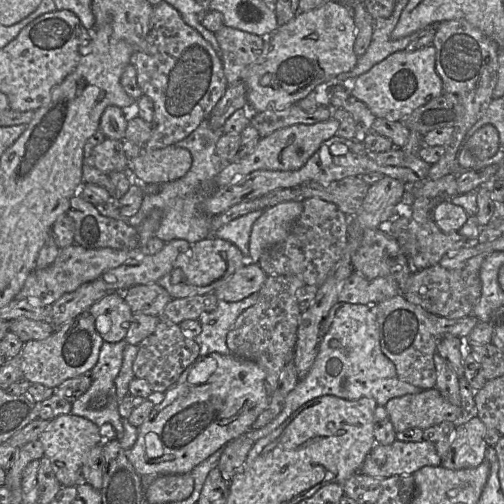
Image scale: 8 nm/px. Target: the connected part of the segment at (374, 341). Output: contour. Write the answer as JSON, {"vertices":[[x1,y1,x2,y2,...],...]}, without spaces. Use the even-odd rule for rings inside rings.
{"vertices":[[338,302,331,308,322,327,319,352,309,373,287,395,279,415,263,428,256,429,257,435,272,433,302,405,324,395,345,400,367,397,374,399,379,406,385,406,392,398,421,391,400,380,395,365,382,352,376,305]]}

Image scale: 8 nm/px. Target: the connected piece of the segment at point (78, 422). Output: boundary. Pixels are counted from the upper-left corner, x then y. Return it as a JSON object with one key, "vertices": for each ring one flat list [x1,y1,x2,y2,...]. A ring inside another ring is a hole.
{"vertices":[[74,414,60,415,40,434,44,456,48,457,57,480,62,486,77,486,82,480,82,465,90,450,102,444,100,428,90,420]]}

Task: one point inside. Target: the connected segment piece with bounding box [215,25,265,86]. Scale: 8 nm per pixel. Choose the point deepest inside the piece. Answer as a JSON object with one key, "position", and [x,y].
{"position":[238,50]}

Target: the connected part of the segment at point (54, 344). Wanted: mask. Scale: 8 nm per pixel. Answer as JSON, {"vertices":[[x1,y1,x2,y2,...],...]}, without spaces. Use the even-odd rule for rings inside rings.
{"vertices":[[88,313,81,314,67,321,62,326,55,328,54,332,48,338,31,340,24,343,19,355,21,357,23,377,31,384,39,383,48,388,55,389,67,379,88,374,98,361,103,342,104,340,95,329,94,319]]}

